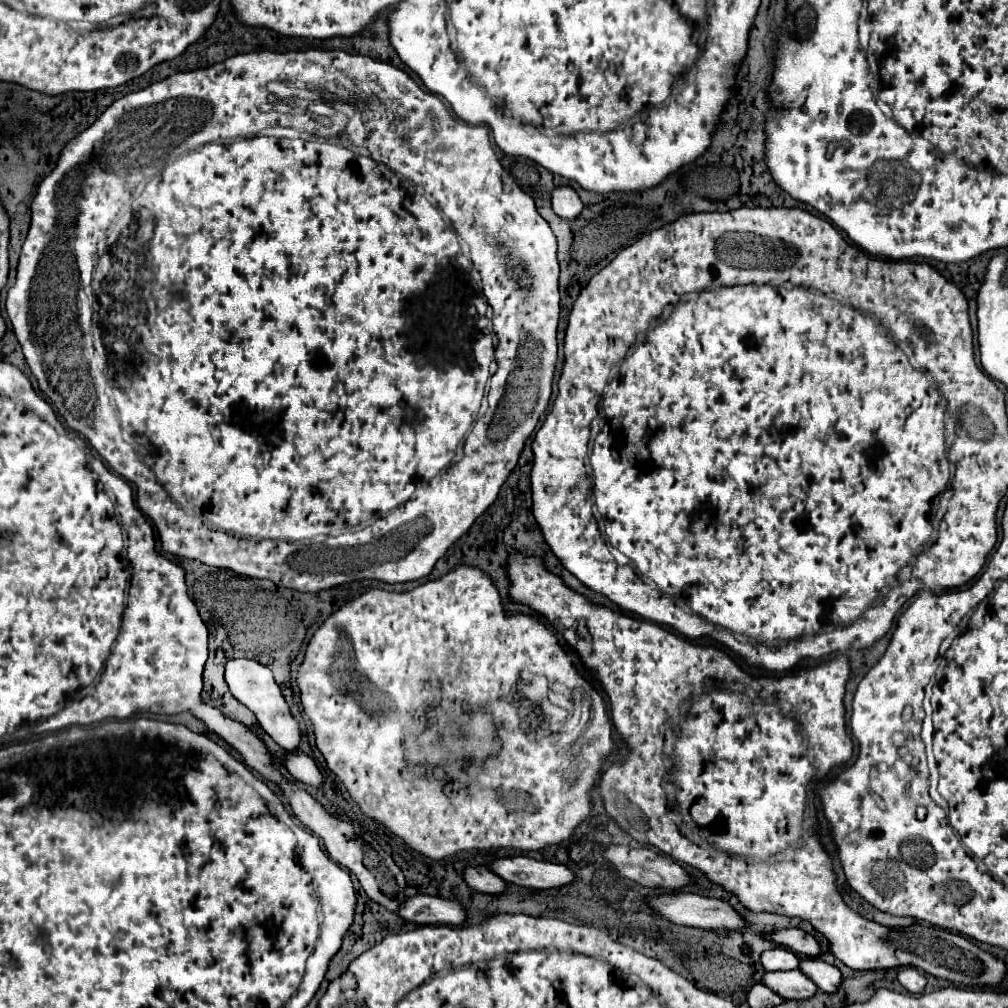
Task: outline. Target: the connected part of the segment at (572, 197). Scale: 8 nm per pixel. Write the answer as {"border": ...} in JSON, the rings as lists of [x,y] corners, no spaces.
{"border":[[[561,184],[551,190],[551,204],[553,204],[553,212],[567,220],[577,218],[583,210],[583,202],[579,194],[569,184]]]}

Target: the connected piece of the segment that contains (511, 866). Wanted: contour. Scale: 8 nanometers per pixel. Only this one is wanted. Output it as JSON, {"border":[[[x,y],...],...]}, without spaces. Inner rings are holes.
{"border":[[[527,856],[495,860],[489,868],[509,884],[527,886],[527,888],[535,888],[535,890],[561,888],[561,886],[567,886],[573,882],[571,868],[567,868],[563,864],[537,862]]]}

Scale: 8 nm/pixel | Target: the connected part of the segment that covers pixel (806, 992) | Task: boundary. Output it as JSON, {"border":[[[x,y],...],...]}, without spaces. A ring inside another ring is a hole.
{"border":[[[801,970],[765,972],[761,982],[773,988],[777,994],[781,994],[787,1000],[809,1000],[819,992],[813,980],[809,980],[809,976],[805,976]]]}

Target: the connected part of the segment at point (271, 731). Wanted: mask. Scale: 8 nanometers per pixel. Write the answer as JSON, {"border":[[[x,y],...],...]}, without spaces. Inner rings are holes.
{"border":[[[251,658],[227,660],[227,664],[225,664],[225,680],[227,680],[227,686],[229,686],[231,694],[233,694],[241,704],[245,704],[245,706],[257,716],[261,728],[263,728],[281,748],[287,748],[289,752],[297,750],[299,738],[301,738],[299,724],[297,724],[297,720],[289,714],[289,706],[287,706],[285,700],[283,700],[281,688],[275,684],[273,674],[271,674],[271,670],[269,670],[267,666],[259,664],[257,660],[251,660]]]}

